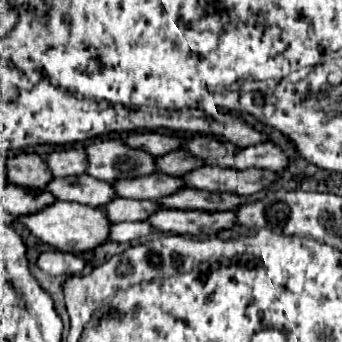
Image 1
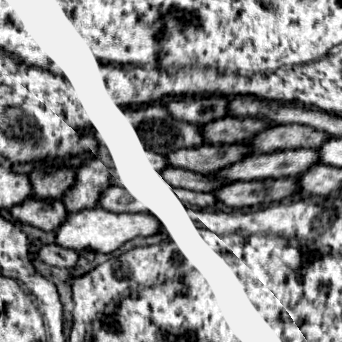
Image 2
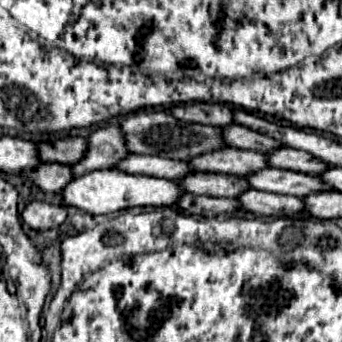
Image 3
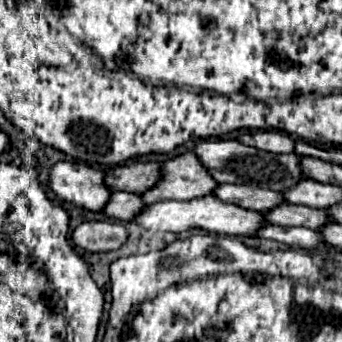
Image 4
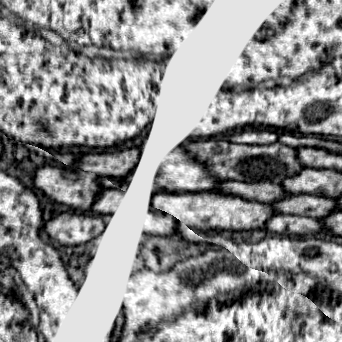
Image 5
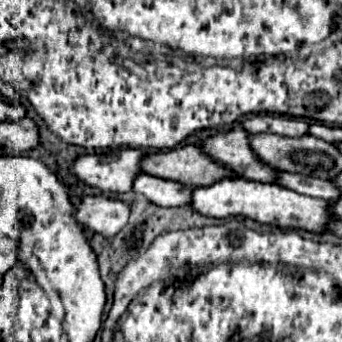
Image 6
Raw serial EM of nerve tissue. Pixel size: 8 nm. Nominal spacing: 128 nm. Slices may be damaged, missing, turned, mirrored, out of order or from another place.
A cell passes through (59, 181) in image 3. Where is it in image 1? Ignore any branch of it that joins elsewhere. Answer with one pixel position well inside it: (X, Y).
(18, 201)

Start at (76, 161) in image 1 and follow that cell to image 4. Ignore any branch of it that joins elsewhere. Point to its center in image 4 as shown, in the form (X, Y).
(185, 178)

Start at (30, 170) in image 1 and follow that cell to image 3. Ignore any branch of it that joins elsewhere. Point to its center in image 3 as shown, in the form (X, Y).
(70, 151)

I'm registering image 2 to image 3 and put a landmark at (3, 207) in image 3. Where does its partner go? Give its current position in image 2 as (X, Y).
(17, 247)

